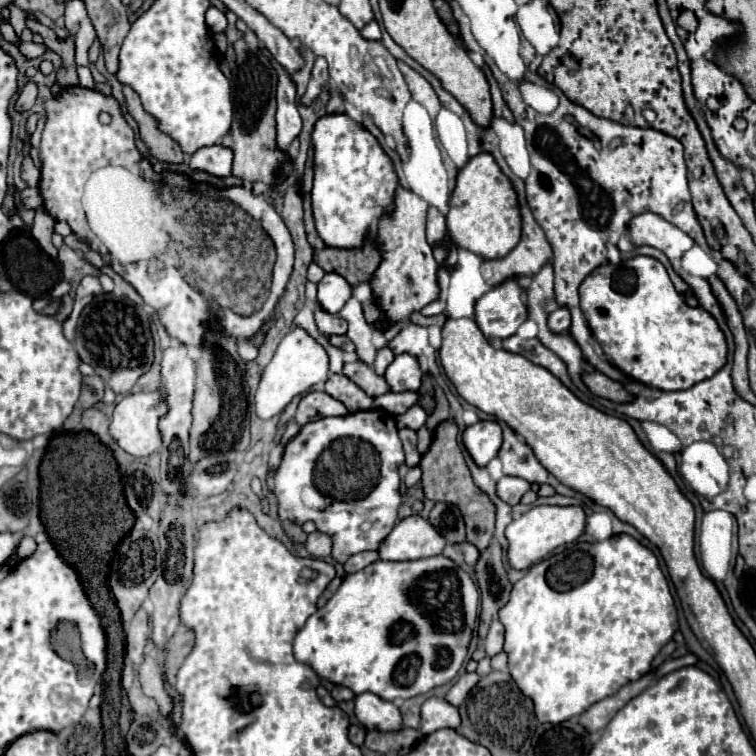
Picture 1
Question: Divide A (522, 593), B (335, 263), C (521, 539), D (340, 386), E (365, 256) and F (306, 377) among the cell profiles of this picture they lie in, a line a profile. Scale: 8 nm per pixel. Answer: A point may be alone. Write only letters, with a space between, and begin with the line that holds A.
A
B E
C
D
F

